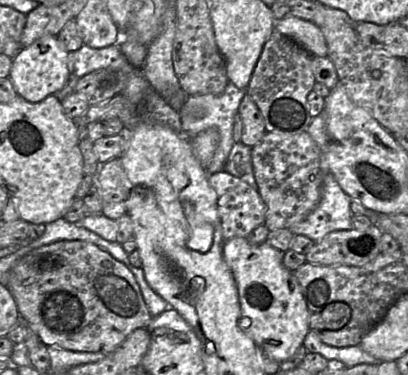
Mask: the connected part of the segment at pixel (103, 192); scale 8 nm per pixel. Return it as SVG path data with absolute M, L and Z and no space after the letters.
M111 159L99 167L94 183L102 200L101 214L117 220L127 214L126 201L133 185L127 178L127 172L118 167L118 161Z

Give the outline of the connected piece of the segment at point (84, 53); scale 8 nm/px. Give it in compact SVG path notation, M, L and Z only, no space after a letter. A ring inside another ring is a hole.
M83 44L71 53L71 66L78 78L93 71L109 67L122 55L119 45L92 48Z

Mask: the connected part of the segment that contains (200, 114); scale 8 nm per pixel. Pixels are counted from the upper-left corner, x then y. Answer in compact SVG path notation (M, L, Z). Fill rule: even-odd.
M229 82L223 93L188 95L186 101L179 110L179 116L185 137L188 139L195 137L197 134L208 128L216 128L220 139L219 144L214 152L211 161L208 164L208 174L214 174L223 171L229 153L235 143L232 138L232 127L236 114L239 111L241 100L246 94L246 90L237 88L233 83Z

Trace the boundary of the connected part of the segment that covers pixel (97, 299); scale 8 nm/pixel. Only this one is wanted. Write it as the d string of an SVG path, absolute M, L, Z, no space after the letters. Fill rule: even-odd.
M62 240L32 250L11 268L6 287L17 304L22 321L34 332L26 333L25 328L27 355L39 340L47 347L110 354L135 329L147 328L153 318L133 273L106 250L87 241Z

